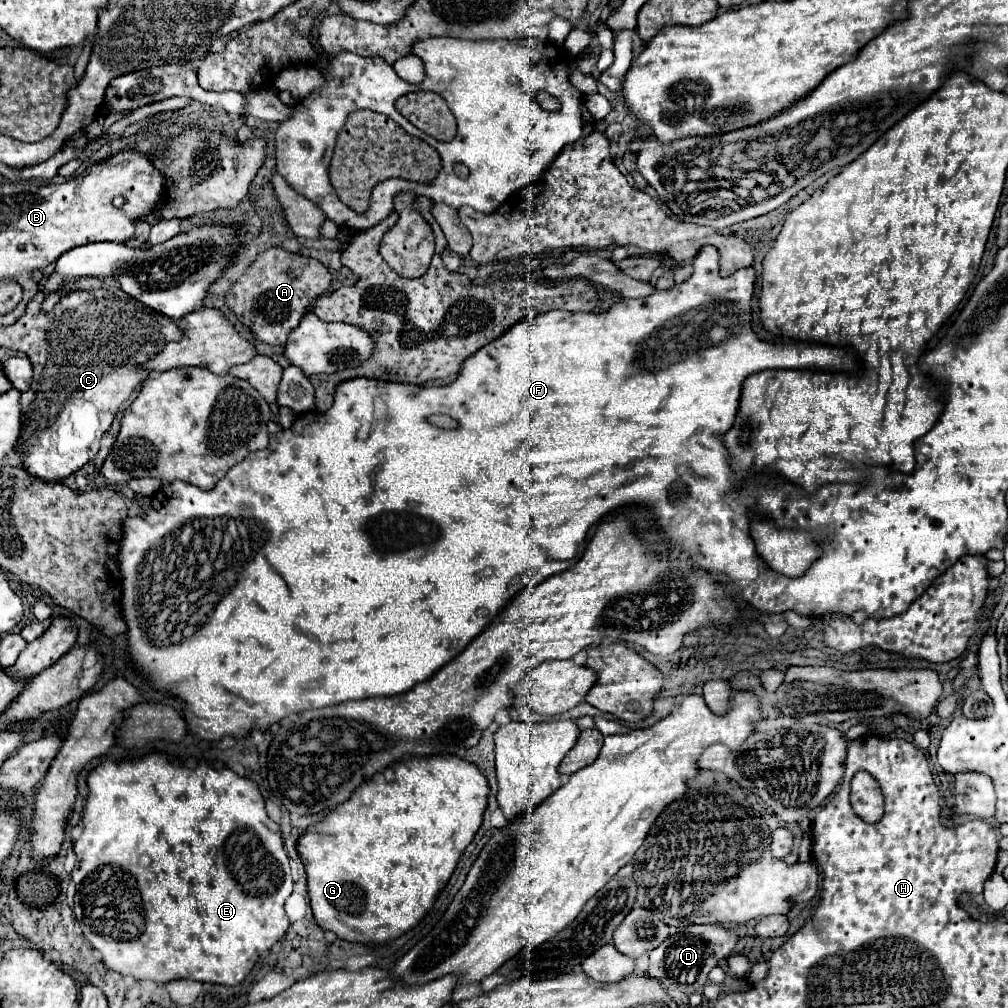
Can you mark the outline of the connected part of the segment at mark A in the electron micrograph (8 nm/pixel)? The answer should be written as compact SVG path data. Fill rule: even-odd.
M268 248L260 252L248 270L234 282L226 294L226 304L260 342L284 346L290 330L300 324L308 306L330 288L330 280L328 268L318 260L282 248Z

